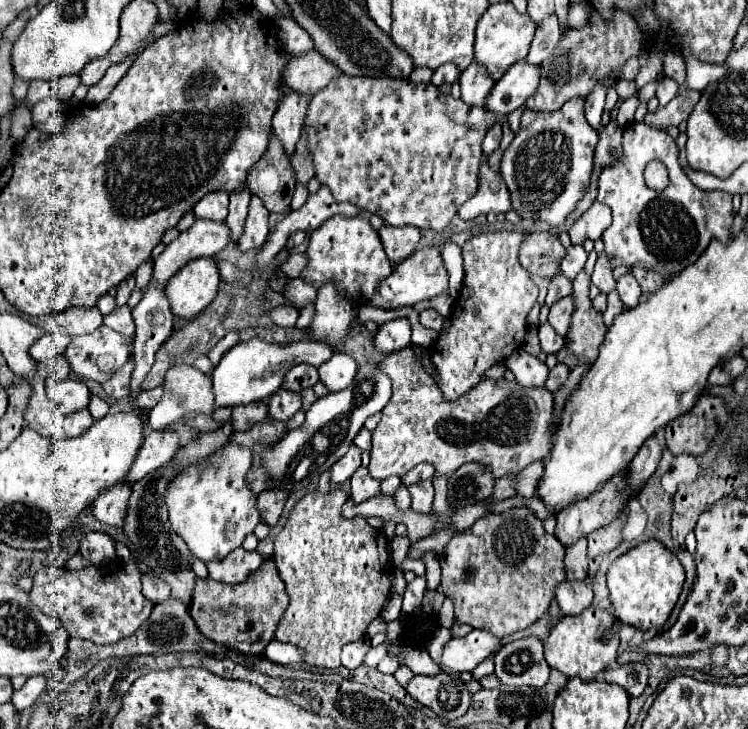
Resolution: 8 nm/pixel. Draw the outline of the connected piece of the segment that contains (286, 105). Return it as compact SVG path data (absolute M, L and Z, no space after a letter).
M287 91L273 115L273 133L279 137L287 157L295 153L295 145L301 137L301 125L307 113L311 97Z

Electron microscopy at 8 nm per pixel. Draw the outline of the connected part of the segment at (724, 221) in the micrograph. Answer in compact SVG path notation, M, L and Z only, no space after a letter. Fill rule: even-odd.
M629 123L623 129L619 161L601 171L597 189L597 201L609 205L613 211L613 223L603 233L605 253L611 259L611 267L639 265L669 279L695 263L713 237L721 241L731 237L731 195L727 191L703 191L693 185L679 165L675 139L647 123ZM655 159L669 171L669 185L661 191L647 187L643 179L645 165Z

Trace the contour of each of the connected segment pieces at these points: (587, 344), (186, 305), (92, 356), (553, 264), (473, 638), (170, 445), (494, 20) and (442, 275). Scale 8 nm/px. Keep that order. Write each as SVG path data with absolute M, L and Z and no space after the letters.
M583 271L573 279L573 293L577 297L577 309L573 313L573 321L571 321L571 329L565 337L567 347L581 357L585 363L593 363L593 359L597 357L597 349L605 339L605 323L603 323L603 315L599 311L595 311L591 307L591 299L589 299L589 273Z
M211 257L189 261L169 279L165 287L171 311L181 319L197 317L215 299L219 281L221 275L217 263Z
M105 325L89 335L73 337L65 351L75 375L97 383L107 381L129 355L129 341Z
M551 231L529 233L519 247L521 265L539 277L551 279L559 271L559 263L565 255L563 245Z
M473 629L465 637L453 637L443 647L441 663L453 673L473 671L483 659L499 651L501 639L483 629Z
M149 431L147 439L143 441L143 447L139 449L139 455L135 457L135 463L131 465L131 471L127 473L125 481L133 485L135 481L143 479L147 473L167 465L175 451L179 449L179 435L173 431Z
M511 1L489 5L483 17L477 21L477 39L475 39L475 61L487 65L489 73L495 81L519 59L525 59L529 53L529 45L533 41L535 23L527 13L517 13Z
M431 245L431 247L417 247L403 263L397 263L393 273L379 285L379 291L373 295L373 299L367 303L371 307L381 307L381 309L395 309L403 305L415 305L425 299L433 299L441 293L447 293L449 289L449 273L443 265L441 257L441 247Z

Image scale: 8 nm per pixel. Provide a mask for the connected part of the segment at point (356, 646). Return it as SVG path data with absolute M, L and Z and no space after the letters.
M369 639L347 643L341 651L341 665L347 669L357 669L363 663L363 657L367 651L369 651Z

